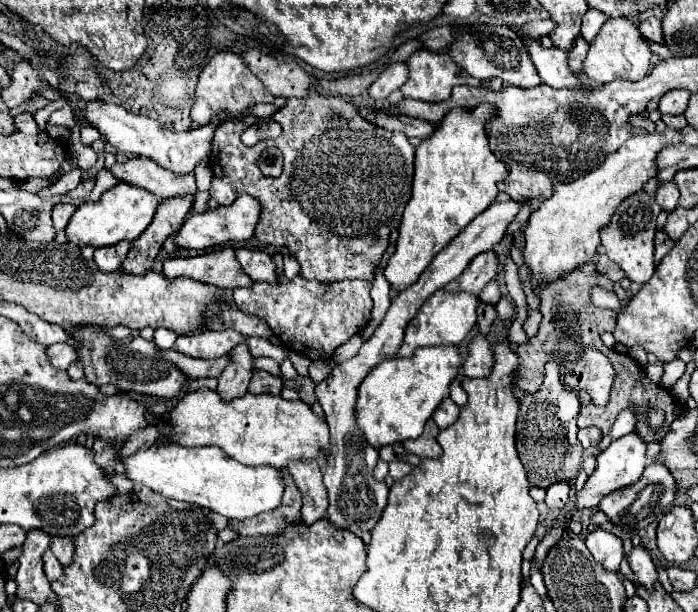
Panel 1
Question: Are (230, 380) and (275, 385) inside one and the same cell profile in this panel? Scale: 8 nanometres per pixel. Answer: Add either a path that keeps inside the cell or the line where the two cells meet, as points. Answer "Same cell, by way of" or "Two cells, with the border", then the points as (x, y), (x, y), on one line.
Two cells, with the border (248, 393), (248, 386), (253, 371)

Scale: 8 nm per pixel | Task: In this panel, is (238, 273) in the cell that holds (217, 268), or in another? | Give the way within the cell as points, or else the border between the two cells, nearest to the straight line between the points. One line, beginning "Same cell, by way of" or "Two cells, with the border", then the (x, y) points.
Same cell, by way of (228, 263)

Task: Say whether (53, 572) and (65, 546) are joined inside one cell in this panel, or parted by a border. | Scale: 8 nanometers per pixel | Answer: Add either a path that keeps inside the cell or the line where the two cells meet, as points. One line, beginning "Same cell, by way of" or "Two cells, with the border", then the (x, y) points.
Two cells, with the border (49, 549), (54, 553), (54, 556), (56, 556), (56, 558), (62, 563), (63, 567)

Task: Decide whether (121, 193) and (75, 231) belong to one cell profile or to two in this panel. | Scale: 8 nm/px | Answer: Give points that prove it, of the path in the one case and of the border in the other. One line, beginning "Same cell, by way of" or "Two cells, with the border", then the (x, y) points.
Same cell, by way of (84, 231)

